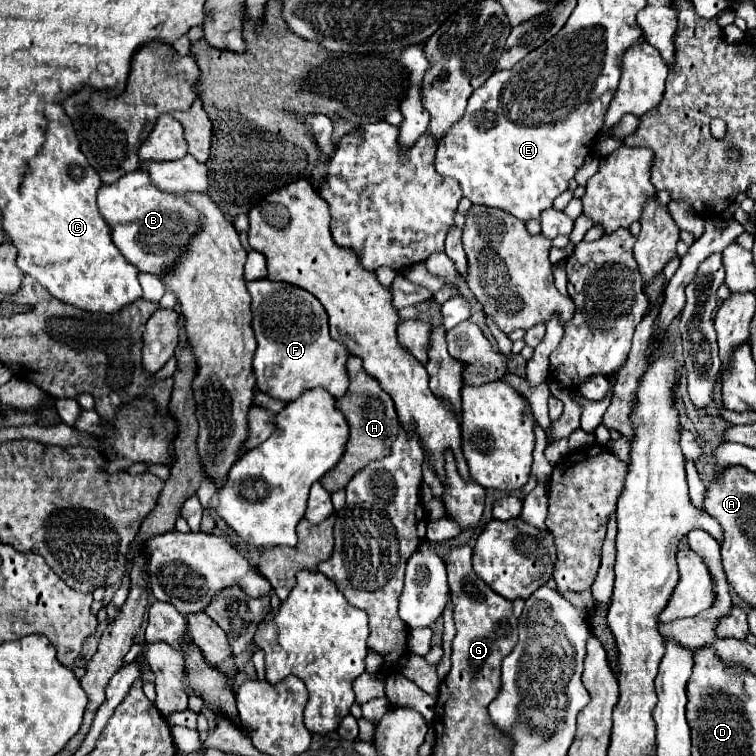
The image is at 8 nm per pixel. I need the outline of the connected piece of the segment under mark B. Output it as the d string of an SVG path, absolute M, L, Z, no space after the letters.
M135 170L111 186L101 186L97 196L99 212L113 226L113 242L125 258L147 274L165 274L185 252L187 242L199 232L201 212L179 194L161 192L147 172Z

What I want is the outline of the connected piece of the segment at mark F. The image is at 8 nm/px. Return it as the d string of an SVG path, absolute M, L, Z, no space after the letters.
M267 278L247 282L247 288L253 296L253 332L257 338L253 370L257 388L271 398L287 402L317 386L329 390L335 398L341 398L349 388L345 364L351 352L343 342L329 336L327 314L321 302L303 288Z

